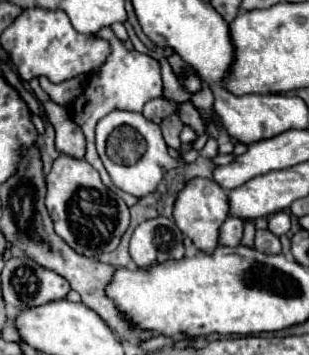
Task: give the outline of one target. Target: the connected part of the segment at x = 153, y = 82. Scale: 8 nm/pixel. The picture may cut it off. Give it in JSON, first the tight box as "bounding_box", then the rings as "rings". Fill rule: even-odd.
{"bounding_box":[70,27,162,205],"rings":[[[104,27],[98,31],[98,35],[102,35],[104,39],[110,39],[110,45],[112,45],[112,53],[110,57],[106,59],[106,63],[100,67],[100,75],[90,75],[88,77],[88,85],[84,89],[84,93],[70,105],[70,115],[72,119],[82,127],[84,131],[84,137],[86,137],[86,155],[84,159],[100,173],[102,177],[102,183],[112,189],[114,193],[118,193],[126,205],[134,205],[138,199],[134,195],[128,195],[124,191],[120,191],[108,177],[98,153],[96,153],[96,147],[94,147],[94,127],[96,123],[108,115],[110,111],[116,111],[116,109],[128,109],[128,111],[136,111],[140,113],[144,103],[150,101],[150,99],[156,99],[156,97],[162,97],[162,77],[160,77],[160,65],[154,57],[150,55],[144,55],[144,53],[138,53],[138,51],[128,51],[124,47],[122,41],[118,41],[118,37],[112,33],[110,27]]]}

